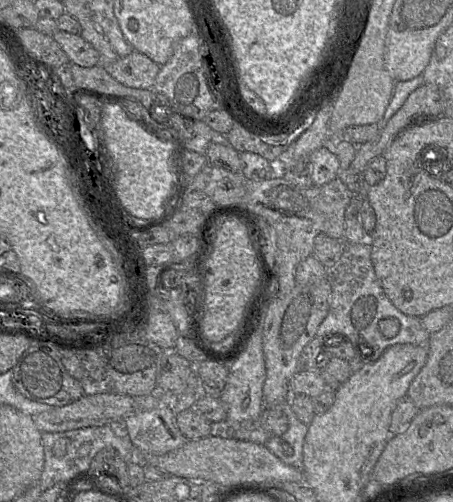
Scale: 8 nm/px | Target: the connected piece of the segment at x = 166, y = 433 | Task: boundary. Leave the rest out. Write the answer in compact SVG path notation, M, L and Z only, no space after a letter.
M172 406L136 413L123 422L133 445L141 453L163 455L187 441L177 427L176 410Z

